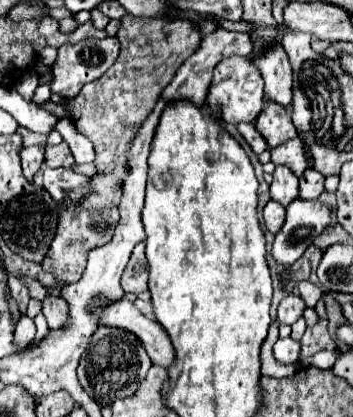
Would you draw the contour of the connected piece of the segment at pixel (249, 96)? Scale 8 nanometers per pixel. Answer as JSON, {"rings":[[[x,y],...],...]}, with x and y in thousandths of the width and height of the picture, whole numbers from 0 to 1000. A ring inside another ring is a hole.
{"rings":[[[643,137],[632,141],[603,175],[603,194],[592,209],[592,228],[586,228],[586,252],[592,257],[626,257],[626,285],[637,295],[717,295],[722,281],[734,276],[739,257],[745,257],[745,189],[728,161],[711,156],[705,141],[688,137]]]}

